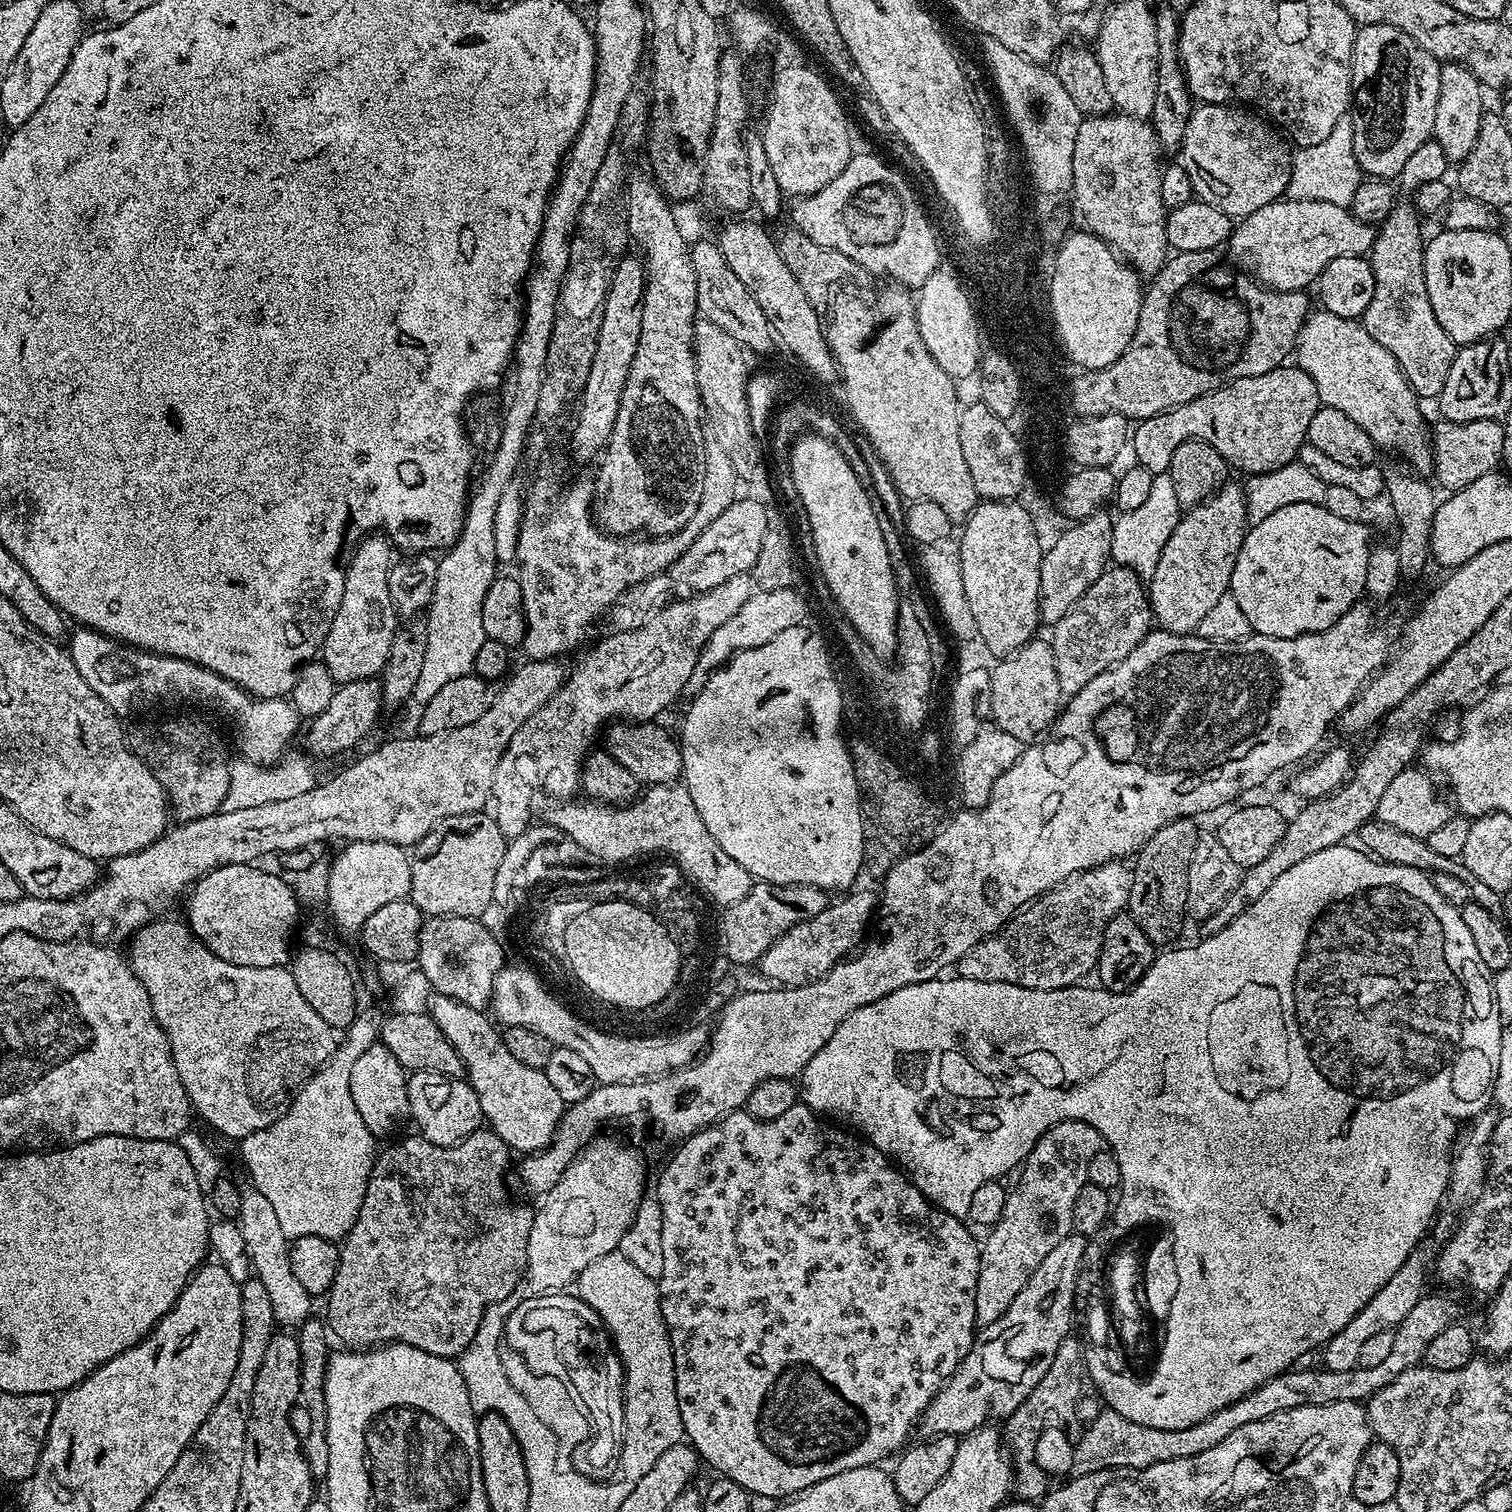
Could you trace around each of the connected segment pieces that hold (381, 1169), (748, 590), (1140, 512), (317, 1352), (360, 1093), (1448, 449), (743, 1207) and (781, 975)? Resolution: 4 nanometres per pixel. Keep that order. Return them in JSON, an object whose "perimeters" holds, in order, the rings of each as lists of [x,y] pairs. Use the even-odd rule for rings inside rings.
{"perimeters":[[[[477,1130],[464,1140],[443,1148],[430,1143],[419,1134],[408,1136],[397,1144],[392,1144],[384,1153],[377,1155],[372,1162],[372,1173],[368,1175],[368,1185],[362,1206],[358,1210],[358,1218],[354,1226],[339,1245],[340,1261],[338,1274],[334,1274],[334,1282],[326,1294],[328,1300],[328,1316],[326,1324],[340,1340],[345,1340],[347,1347],[352,1350],[367,1350],[385,1344],[405,1344],[418,1350],[426,1350],[426,1354],[459,1358],[476,1341],[480,1323],[486,1313],[502,1298],[510,1298],[518,1286],[518,1282],[528,1270],[528,1243],[530,1242],[530,1226],[532,1225],[533,1209],[524,1204],[515,1204],[508,1200],[508,1188],[504,1185],[504,1175],[508,1172],[508,1156],[510,1149],[498,1134],[491,1130]]],[[[751,575],[735,576],[722,586],[709,592],[693,594],[687,598],[677,599],[659,609],[660,617],[652,620],[648,625],[637,626],[631,630],[620,630],[617,636],[608,636],[604,644],[592,648],[580,660],[576,669],[571,669],[563,686],[550,698],[546,707],[530,717],[510,738],[510,746],[502,754],[498,762],[498,770],[494,770],[492,783],[491,807],[494,809],[498,830],[506,838],[522,834],[533,823],[532,799],[536,796],[536,788],[568,788],[574,784],[574,777],[583,765],[596,735],[605,726],[623,718],[628,722],[652,722],[657,719],[659,712],[664,712],[680,695],[685,695],[690,674],[694,674],[694,666],[706,646],[706,642],[722,622],[730,622],[738,610],[742,610],[745,602],[752,597],[754,581]]],[[[1166,474],[1154,475],[1144,505],[1115,517],[1110,542],[1111,559],[1121,568],[1133,568],[1141,578],[1151,578],[1158,566],[1158,558],[1162,558],[1166,542],[1170,542],[1170,534],[1174,534],[1174,526],[1178,526],[1181,515],[1180,503],[1174,495],[1174,482],[1170,482]]],[[[309,1318],[305,1324],[300,1325],[295,1333],[298,1342],[298,1354],[300,1355],[300,1399],[298,1401],[299,1411],[304,1411],[304,1416],[308,1419],[308,1433],[303,1433],[300,1448],[304,1451],[304,1457],[308,1463],[308,1469],[312,1475],[313,1481],[320,1482],[327,1477],[330,1470],[330,1446],[326,1443],[326,1366],[328,1365],[328,1357],[330,1355],[330,1347],[328,1348],[328,1336],[330,1340],[330,1332],[326,1327],[323,1319]]],[[[379,1042],[371,1044],[358,1057],[358,1062],[354,1062],[350,1070],[350,1095],[373,1138],[388,1136],[399,1124],[409,1123],[408,1078],[409,1073],[400,1065],[398,1058],[394,1058],[394,1054]]],[[[1441,419],[1440,425],[1435,425],[1434,428],[1434,477],[1441,484],[1442,487],[1448,488],[1449,493],[1457,492],[1462,490],[1466,486],[1470,486],[1470,482],[1474,482],[1478,478],[1482,478],[1482,474],[1490,474],[1491,472],[1497,471],[1501,467],[1504,459],[1504,426],[1501,421],[1498,420],[1479,420],[1478,422],[1450,422],[1449,420]]],[[[803,1102],[790,1106],[790,1110],[786,1110],[786,1114],[780,1115],[779,1118],[769,1120],[754,1118],[746,1110],[731,1112],[730,1115],[723,1116],[721,1120],[706,1126],[702,1131],[695,1132],[677,1147],[680,1149],[669,1158],[668,1165],[661,1170],[660,1181],[657,1182],[656,1192],[654,1192],[654,1199],[662,1206],[662,1274],[658,1281],[660,1305],[674,1354],[674,1378],[684,1435],[687,1443],[696,1449],[696,1454],[701,1461],[713,1468],[713,1473],[738,1482],[738,1486],[742,1486],[753,1496],[766,1494],[777,1498],[791,1498],[796,1493],[805,1492],[810,1486],[834,1474],[842,1474],[855,1468],[876,1466],[884,1462],[880,1460],[886,1459],[891,1452],[899,1453],[909,1443],[908,1435],[919,1425],[920,1416],[926,1410],[926,1406],[930,1406],[932,1399],[939,1394],[940,1387],[956,1373],[956,1369],[960,1367],[960,1363],[972,1349],[972,1341],[975,1340],[978,1331],[974,1314],[974,1294],[978,1290],[981,1245],[972,1237],[973,1229],[961,1217],[944,1212],[930,1203],[918,1190],[918,1186],[913,1184],[911,1179],[887,1156],[882,1155],[874,1145],[867,1142],[861,1143],[855,1135],[847,1136],[843,1132],[845,1131],[843,1127],[835,1128],[832,1124],[835,1123],[821,1118]]],[[[849,891],[845,895],[849,896],[841,904],[829,903],[828,908],[822,910],[822,914],[818,914],[806,922],[798,922],[798,926],[786,930],[786,934],[782,934],[782,938],[778,938],[778,942],[774,942],[774,946],[770,946],[770,950],[766,950],[766,954],[758,962],[761,974],[766,979],[773,980],[773,985],[797,988],[812,984],[815,980],[821,980],[828,972],[834,970],[836,964],[839,964],[841,960],[846,960],[853,955],[861,947],[862,941],[865,939],[864,931],[867,928],[869,931],[878,912],[878,896],[875,891],[873,893],[856,891]]]]}

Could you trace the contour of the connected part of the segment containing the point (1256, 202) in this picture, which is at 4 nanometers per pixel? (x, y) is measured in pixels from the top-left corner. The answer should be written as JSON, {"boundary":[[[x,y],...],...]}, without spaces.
{"boundary":[[[1197,103],[1189,114],[1185,134],[1178,147],[1178,163],[1190,178],[1195,199],[1222,210],[1227,216],[1243,218],[1254,214],[1254,210],[1262,210],[1262,206],[1281,199],[1287,193],[1293,158],[1287,147],[1285,137],[1255,111],[1232,104]]]}

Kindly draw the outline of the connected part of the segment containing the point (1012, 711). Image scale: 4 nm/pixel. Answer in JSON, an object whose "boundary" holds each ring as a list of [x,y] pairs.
{"boundary":[[[1040,639],[1029,640],[1017,652],[1001,659],[997,663],[1000,665],[992,672],[991,723],[1006,730],[1006,734],[1014,734],[1014,738],[1021,742],[1032,742],[1043,737],[1055,725],[1062,711],[1062,693],[1054,650],[1047,639]]]}

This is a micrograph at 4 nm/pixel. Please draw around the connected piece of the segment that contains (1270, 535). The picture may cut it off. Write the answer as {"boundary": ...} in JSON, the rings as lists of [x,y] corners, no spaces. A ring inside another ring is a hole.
{"boundary":[[[1294,502],[1294,506],[1282,506],[1282,510],[1274,510],[1274,514],[1270,514],[1270,518],[1262,518],[1262,522],[1252,524],[1244,534],[1242,550],[1238,550],[1238,562],[1234,562],[1234,574],[1230,578],[1228,587],[1231,596],[1237,600],[1238,607],[1245,612],[1246,619],[1250,621],[1253,633],[1257,636],[1273,636],[1292,640],[1295,636],[1301,636],[1307,632],[1326,630],[1330,626],[1334,626],[1334,622],[1338,622],[1338,618],[1342,618],[1342,614],[1349,612],[1365,595],[1364,583],[1366,582],[1370,551],[1366,525],[1367,523],[1358,520],[1338,518],[1338,514],[1330,514],[1330,510],[1326,510],[1323,504],[1311,504],[1310,502]]]}

